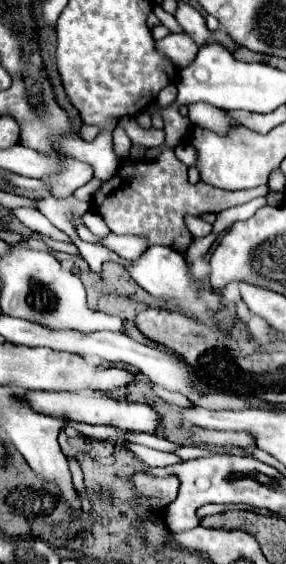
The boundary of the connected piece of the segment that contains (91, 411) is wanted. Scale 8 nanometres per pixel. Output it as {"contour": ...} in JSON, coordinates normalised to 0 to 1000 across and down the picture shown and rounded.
{"contour":[[[94,695],[87,709],[136,730],[164,730],[192,741],[241,741],[297,752],[353,752],[353,755],[402,755],[430,766],[521,766],[542,770],[556,759],[563,738],[507,713],[465,709],[409,709],[360,695]]]}

